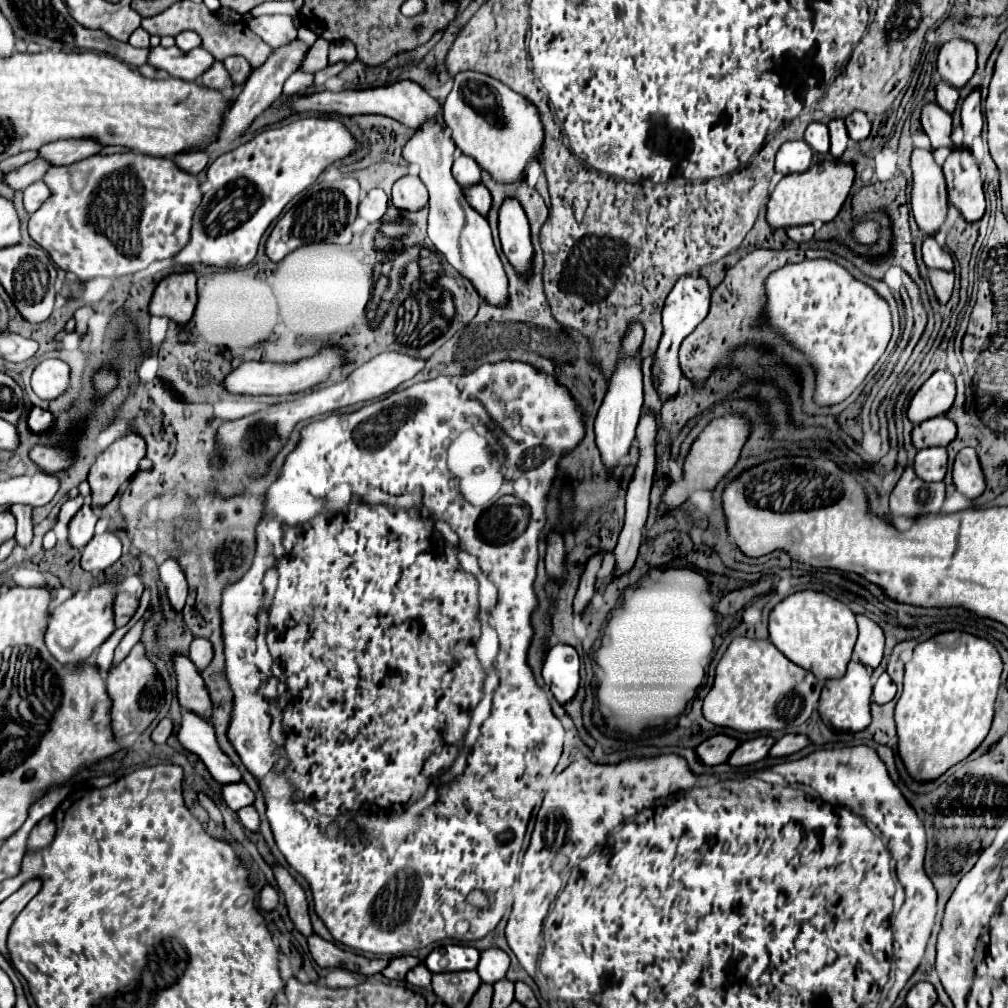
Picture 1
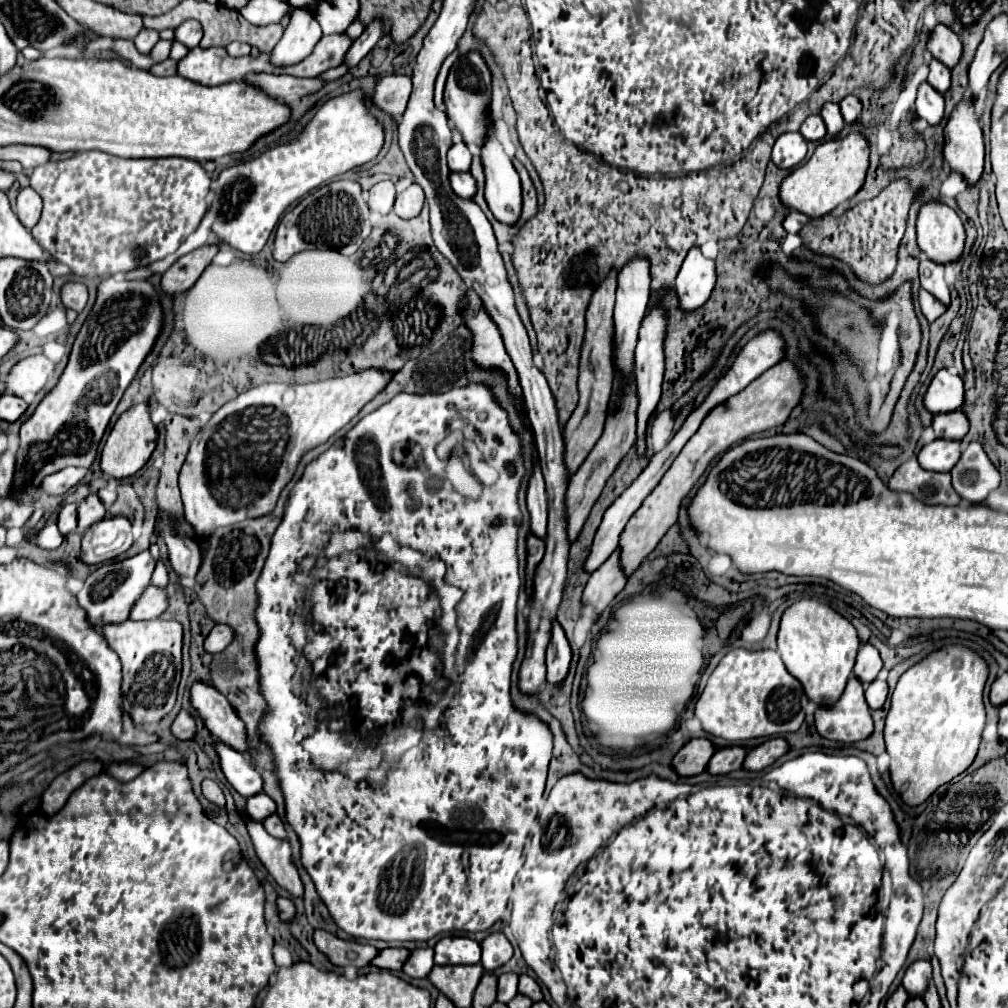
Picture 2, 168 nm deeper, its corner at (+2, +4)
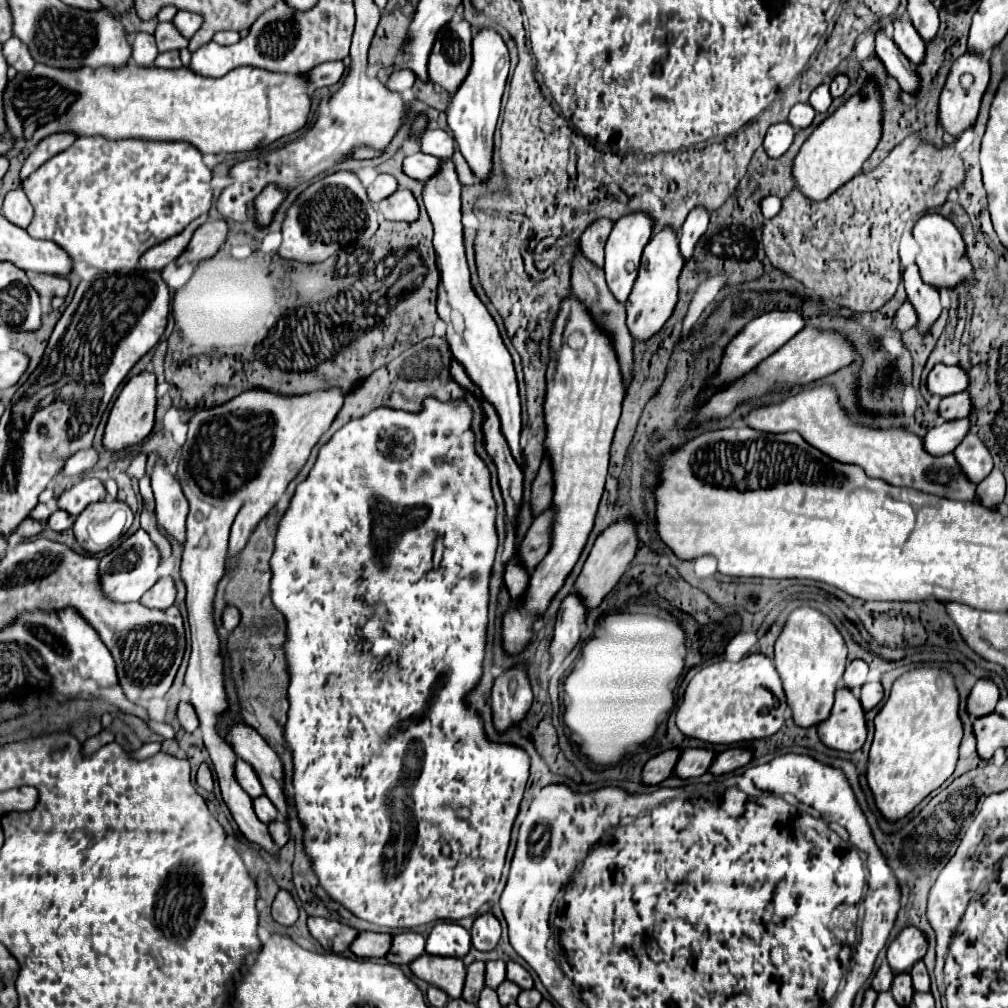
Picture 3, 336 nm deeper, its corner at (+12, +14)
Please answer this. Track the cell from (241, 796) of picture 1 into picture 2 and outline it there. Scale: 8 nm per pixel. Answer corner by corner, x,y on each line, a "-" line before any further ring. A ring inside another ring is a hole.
260,792
246,800
246,812
250,818
262,822
262,820
266,820
266,816
276,812
276,802
270,796
266,796
264,792

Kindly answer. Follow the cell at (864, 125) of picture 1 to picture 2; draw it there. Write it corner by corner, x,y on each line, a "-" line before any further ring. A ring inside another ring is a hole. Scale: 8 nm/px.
846,96
842,102
840,102
840,108
842,108
842,116
846,120
846,124
852,124
858,116
860,116
860,110
862,110
862,104
856,96

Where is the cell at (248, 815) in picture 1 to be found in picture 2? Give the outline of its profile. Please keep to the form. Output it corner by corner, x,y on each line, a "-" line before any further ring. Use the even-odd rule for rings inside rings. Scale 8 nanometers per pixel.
272,814
272,816
268,816
264,822
264,828
266,828
266,832
268,834
272,834
274,838
280,838
280,840
284,840
286,838
286,830
284,830
284,822
280,820
280,816
276,816
276,814

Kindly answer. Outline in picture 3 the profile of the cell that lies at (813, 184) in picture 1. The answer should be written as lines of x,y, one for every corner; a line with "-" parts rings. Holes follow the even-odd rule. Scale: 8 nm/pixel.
868,82
860,94
852,96
832,116
828,116
808,136
808,140
802,144
800,152
794,158
792,178
808,200
816,200
816,202
826,200
836,188
844,186
848,180
860,174
864,160
874,152
880,140
880,134
882,134
880,92
874,82

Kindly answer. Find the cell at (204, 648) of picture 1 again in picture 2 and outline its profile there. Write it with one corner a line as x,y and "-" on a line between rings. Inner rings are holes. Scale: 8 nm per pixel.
216,624
214,630
208,634
208,638
204,642
204,648
210,654
218,654
228,644
232,644
232,640
234,640
234,630
230,626
226,626
226,624

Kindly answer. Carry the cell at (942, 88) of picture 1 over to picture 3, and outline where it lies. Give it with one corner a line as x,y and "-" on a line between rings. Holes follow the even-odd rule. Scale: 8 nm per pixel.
894,20
894,42
914,66
924,62
926,42
920,38
920,34
914,30
912,24
902,22
902,20

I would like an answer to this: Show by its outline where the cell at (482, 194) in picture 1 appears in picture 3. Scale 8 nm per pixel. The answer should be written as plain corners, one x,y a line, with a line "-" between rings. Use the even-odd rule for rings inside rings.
422,152
404,158
404,172
410,178
416,178
416,180
422,180
422,182
428,182
432,176
436,176
440,166
442,166
440,158
428,156
428,154
422,154

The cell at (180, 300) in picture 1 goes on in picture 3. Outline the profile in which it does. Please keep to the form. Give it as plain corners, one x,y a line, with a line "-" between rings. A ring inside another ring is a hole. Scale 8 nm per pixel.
208,220
194,232
190,244
178,256
178,264
212,258
226,240
226,234
228,234
228,224
224,220

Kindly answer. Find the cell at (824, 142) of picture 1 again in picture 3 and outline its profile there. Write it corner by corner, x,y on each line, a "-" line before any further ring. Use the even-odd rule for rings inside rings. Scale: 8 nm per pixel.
796,104
790,110
788,122
792,124
794,130
802,130
802,128
808,128
812,124
814,116
816,116
816,112
814,112
814,108
810,104

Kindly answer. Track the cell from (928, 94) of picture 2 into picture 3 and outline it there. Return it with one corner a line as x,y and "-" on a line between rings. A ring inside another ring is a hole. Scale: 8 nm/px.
884,32
876,34
876,54
882,60
886,72
898,80
902,92
906,92
910,96
920,92
920,76
916,74
912,62
908,62
908,58
904,58
904,54
894,44
894,40
890,40

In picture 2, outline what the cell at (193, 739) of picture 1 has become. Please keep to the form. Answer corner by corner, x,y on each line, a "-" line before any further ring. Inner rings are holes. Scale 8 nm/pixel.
216,742
216,750
220,756
220,764
222,764
222,772
226,774
228,782
244,796
256,796
258,792
262,792
262,776
256,772
256,768
246,760
244,754
228,748
222,742

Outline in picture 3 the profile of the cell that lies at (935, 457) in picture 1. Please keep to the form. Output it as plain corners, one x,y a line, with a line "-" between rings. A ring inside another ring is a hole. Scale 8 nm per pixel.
952,420
944,422
940,426
934,426
924,436
924,450
932,456
944,456
950,454
966,436
968,432
968,420

